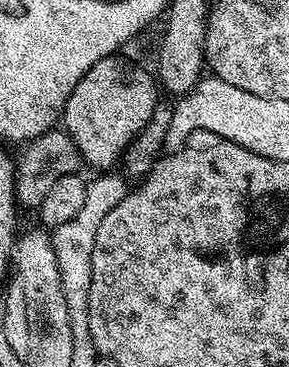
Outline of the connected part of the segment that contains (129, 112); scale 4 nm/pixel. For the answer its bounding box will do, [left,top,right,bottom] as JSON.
[61,53,160,169]

